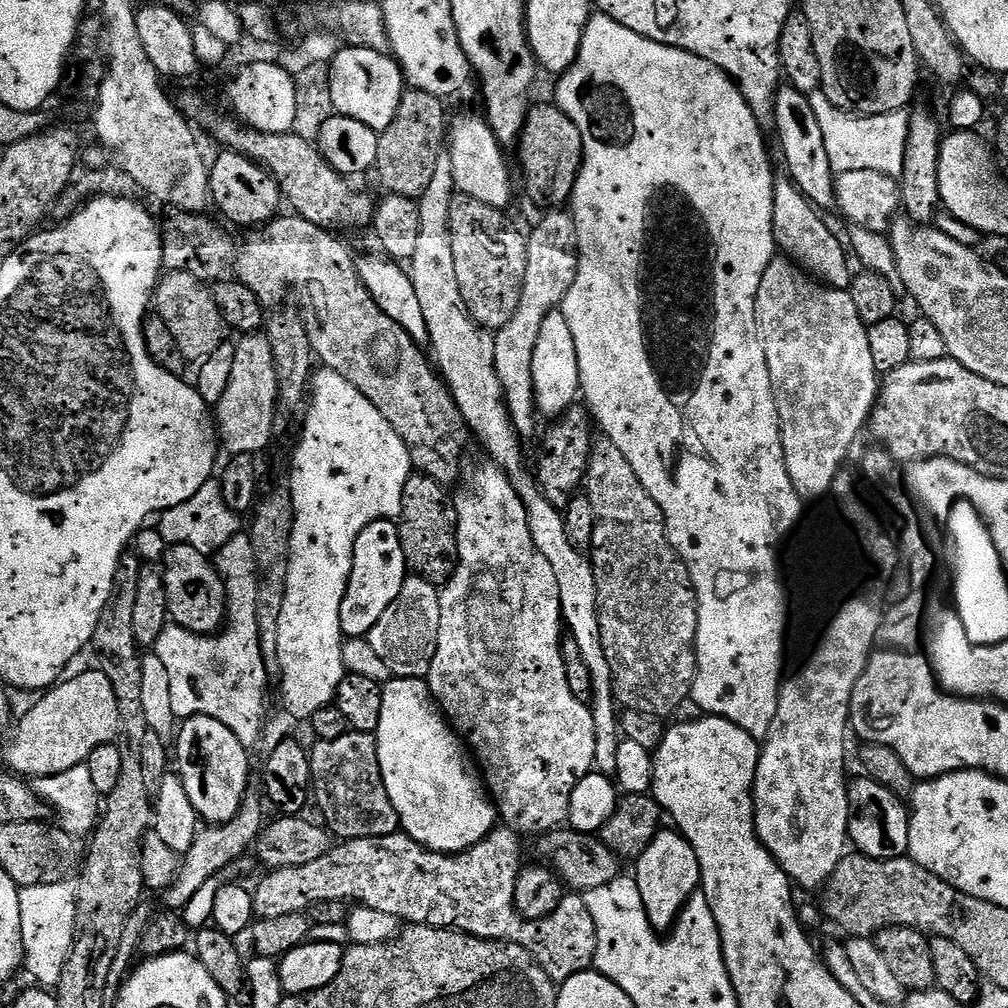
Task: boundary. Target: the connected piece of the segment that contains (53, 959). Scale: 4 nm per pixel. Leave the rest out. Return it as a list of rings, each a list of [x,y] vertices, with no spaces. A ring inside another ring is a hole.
[[[45,882],[33,888],[20,889],[22,938],[24,939],[23,967],[35,983],[45,990],[55,989],[62,970],[70,958],[76,933],[76,885],[72,882]]]

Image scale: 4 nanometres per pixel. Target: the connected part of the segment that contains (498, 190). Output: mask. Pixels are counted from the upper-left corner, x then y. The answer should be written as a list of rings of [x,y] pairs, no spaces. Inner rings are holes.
[[[464,116],[450,128],[450,155],[457,193],[469,195],[489,206],[507,209],[512,200],[512,176],[504,161],[505,149],[496,140],[496,133],[487,119]]]

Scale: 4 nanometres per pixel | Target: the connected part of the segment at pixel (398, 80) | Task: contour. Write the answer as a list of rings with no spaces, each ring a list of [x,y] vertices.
[[[344,46],[329,67],[331,100],[335,113],[354,118],[376,132],[384,132],[394,120],[406,91],[403,72],[395,59],[379,49]]]

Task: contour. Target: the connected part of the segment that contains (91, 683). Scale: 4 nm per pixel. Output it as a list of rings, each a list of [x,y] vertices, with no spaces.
[[[93,670],[93,672],[84,672],[73,680],[61,679],[41,696],[44,697],[21,720],[19,717],[15,721],[10,732],[12,737],[4,748],[4,760],[13,773],[24,778],[62,774],[62,770],[70,770],[74,766],[85,763],[90,753],[98,750],[98,746],[111,744],[117,739],[120,730],[120,711],[116,705],[110,678],[106,678],[104,672]]]

